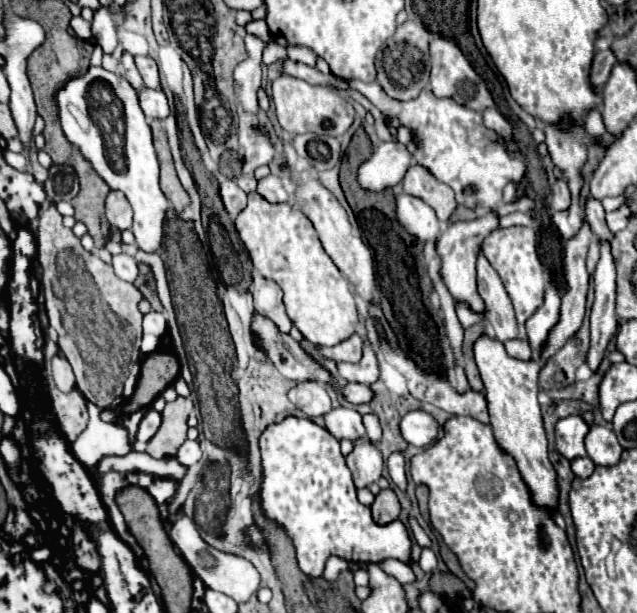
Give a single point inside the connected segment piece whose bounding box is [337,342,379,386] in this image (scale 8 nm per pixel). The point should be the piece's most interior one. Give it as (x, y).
(366, 371)

